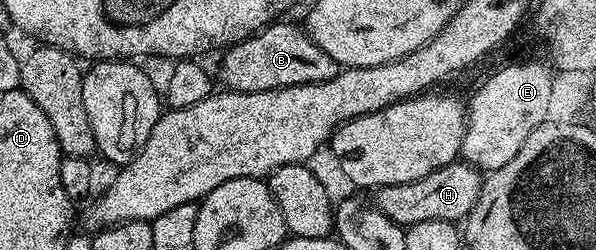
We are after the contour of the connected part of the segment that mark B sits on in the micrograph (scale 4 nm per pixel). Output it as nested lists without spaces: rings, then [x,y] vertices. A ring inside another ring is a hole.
[[[273,22],[267,28],[240,40],[237,44],[231,45],[223,53],[224,61],[220,64],[220,76],[224,79],[223,87],[233,92],[261,92],[262,90],[274,90],[285,88],[295,84],[317,84],[323,80],[334,78],[340,71],[340,65],[326,54],[308,36],[303,27],[296,24],[280,24],[284,22]]]

